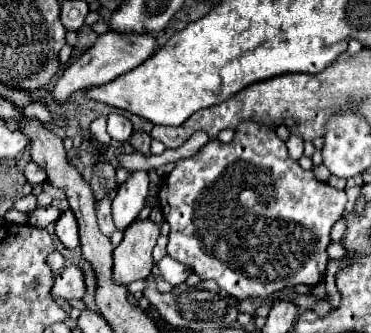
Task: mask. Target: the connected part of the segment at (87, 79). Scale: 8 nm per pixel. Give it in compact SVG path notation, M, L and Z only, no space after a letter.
M107 31L105 35L99 35L97 43L91 49L87 49L81 57L77 57L57 79L53 87L53 99L57 103L67 103L67 99L77 91L83 91L95 85L105 85L117 79L119 75L131 71L135 65L141 65L145 59L149 59L155 47L157 47L157 41L153 35L121 35L121 33L115 35L115 31Z

